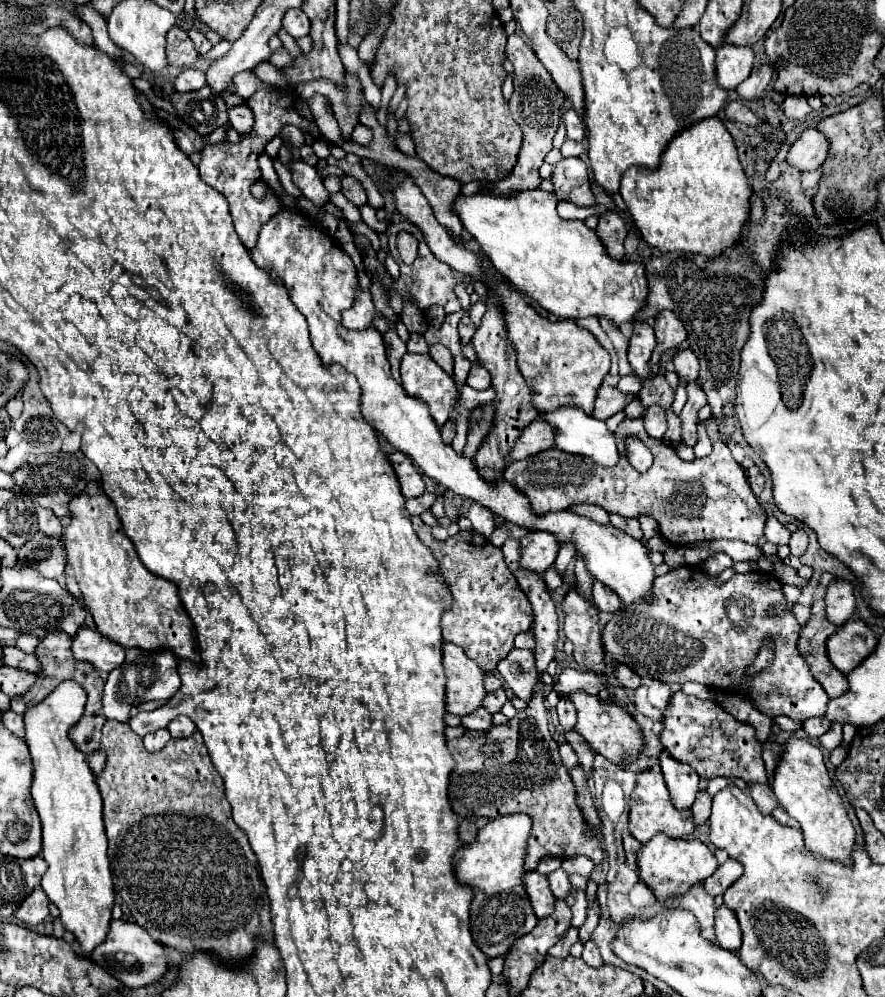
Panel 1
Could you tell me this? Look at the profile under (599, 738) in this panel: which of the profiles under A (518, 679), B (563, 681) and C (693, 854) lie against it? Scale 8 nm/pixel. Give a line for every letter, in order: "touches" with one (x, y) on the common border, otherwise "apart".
A: apart
B: touches (584, 691)
C: apart

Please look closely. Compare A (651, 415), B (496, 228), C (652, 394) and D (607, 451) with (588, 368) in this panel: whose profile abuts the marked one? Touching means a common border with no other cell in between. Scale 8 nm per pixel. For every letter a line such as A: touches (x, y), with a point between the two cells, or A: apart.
A: apart
B: touches (514, 288)
C: apart
D: touches (568, 406)

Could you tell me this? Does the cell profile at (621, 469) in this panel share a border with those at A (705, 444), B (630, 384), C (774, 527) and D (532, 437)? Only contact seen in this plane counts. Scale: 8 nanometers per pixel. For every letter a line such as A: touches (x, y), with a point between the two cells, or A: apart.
A: touches (711, 442)
B: apart
C: touches (764, 526)
D: touches (531, 455)

